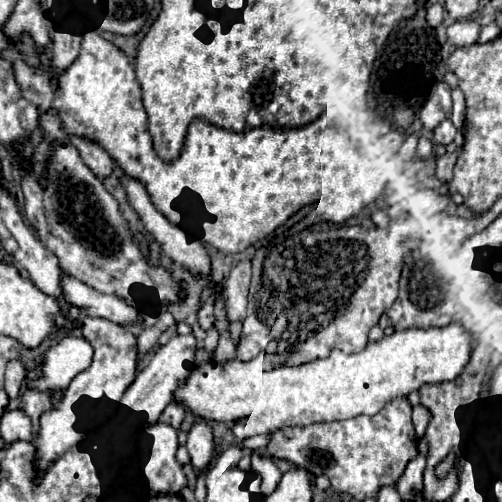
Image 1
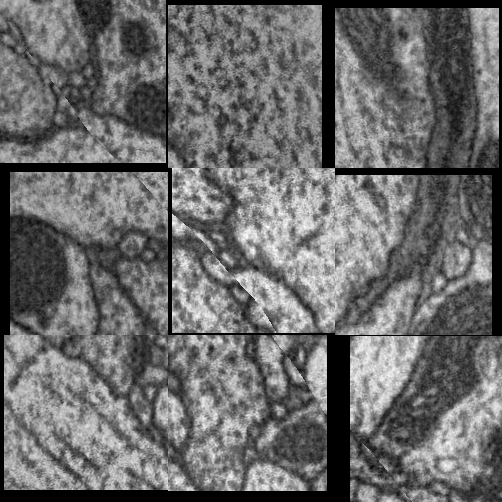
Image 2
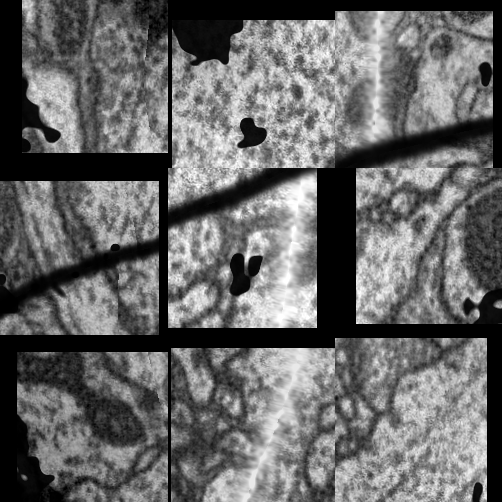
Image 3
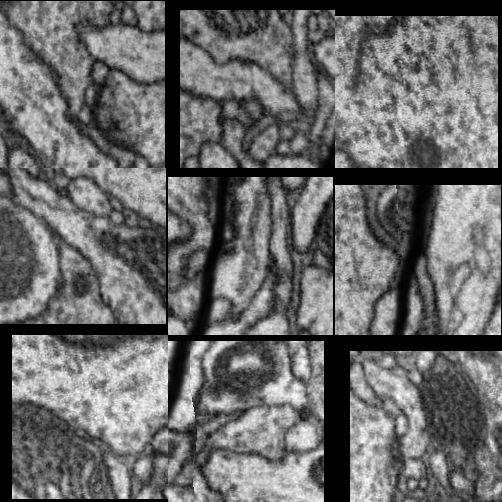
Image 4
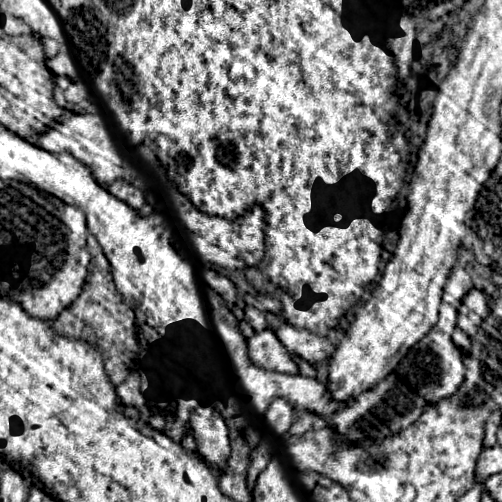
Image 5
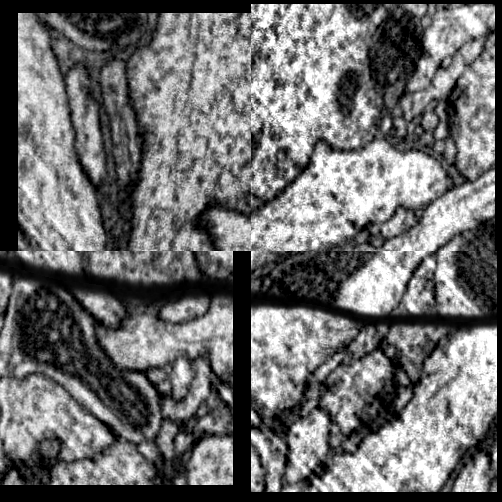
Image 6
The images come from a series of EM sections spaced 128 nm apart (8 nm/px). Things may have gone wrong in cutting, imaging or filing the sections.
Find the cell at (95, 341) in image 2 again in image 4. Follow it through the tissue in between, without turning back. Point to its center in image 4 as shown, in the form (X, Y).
(47, 18)

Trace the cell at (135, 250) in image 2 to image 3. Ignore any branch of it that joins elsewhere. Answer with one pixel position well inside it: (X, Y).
(404, 202)

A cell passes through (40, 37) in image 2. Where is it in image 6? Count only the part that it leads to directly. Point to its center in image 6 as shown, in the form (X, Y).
(450, 28)

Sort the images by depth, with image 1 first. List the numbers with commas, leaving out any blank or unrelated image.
1, 4, 6, 5, 3, 2

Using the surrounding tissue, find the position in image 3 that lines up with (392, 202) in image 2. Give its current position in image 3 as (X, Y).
(87, 216)

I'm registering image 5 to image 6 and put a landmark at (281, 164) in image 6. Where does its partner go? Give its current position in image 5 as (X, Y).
(182, 159)

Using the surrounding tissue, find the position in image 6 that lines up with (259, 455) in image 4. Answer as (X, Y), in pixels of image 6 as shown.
(32, 430)

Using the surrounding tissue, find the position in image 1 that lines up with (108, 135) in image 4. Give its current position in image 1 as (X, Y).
(391, 458)

